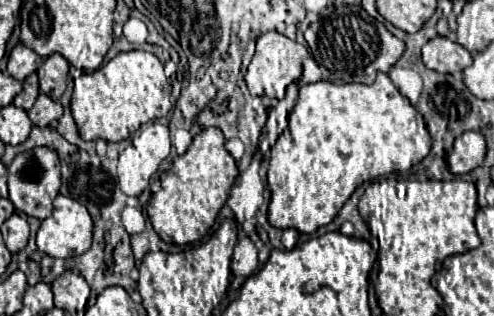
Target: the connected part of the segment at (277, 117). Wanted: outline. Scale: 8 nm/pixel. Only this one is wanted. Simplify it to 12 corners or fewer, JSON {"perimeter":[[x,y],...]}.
{"perimeter":[[299,80],[269,110],[259,137],[258,152],[268,153],[288,126],[297,104]]}

